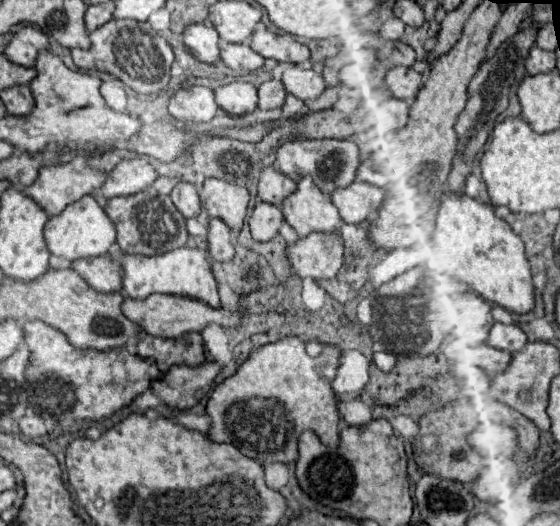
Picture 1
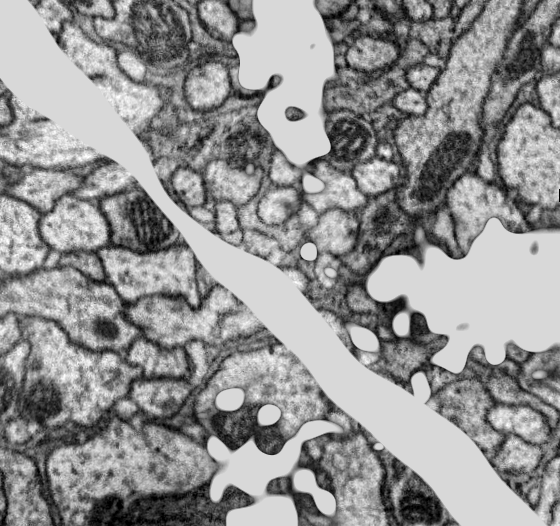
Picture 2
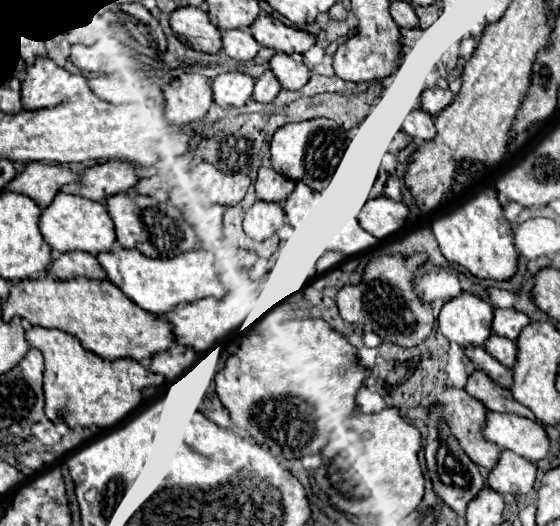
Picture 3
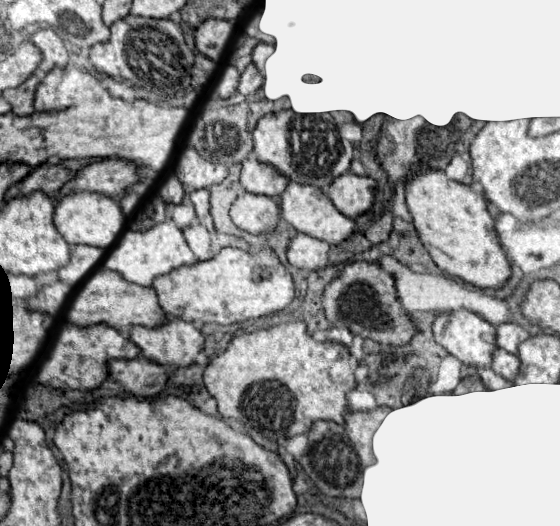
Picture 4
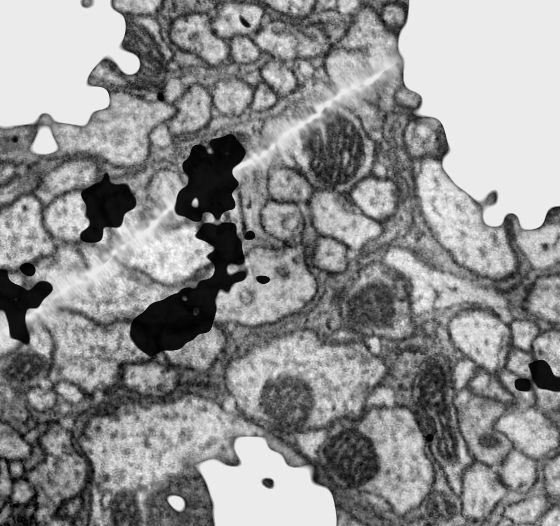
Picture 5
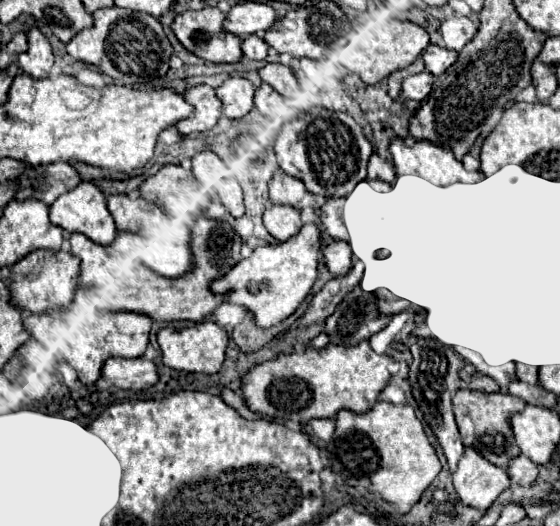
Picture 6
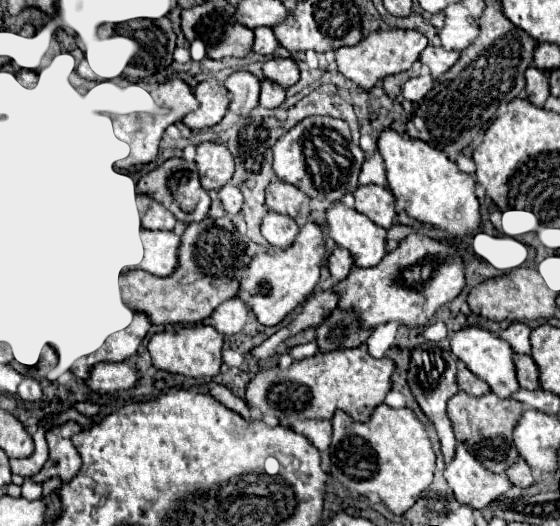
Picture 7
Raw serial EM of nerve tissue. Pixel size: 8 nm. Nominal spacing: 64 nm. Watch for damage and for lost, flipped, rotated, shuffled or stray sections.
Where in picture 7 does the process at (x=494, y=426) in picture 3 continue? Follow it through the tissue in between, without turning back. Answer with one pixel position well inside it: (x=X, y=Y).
(x=539, y=435)

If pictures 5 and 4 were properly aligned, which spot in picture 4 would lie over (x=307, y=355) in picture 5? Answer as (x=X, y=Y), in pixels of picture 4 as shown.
(x=290, y=355)

